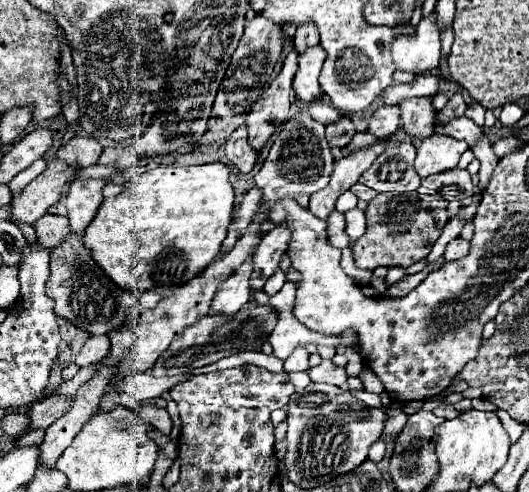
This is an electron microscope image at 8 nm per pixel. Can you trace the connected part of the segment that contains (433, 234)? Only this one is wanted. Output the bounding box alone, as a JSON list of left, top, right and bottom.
[353,193,447,269]

